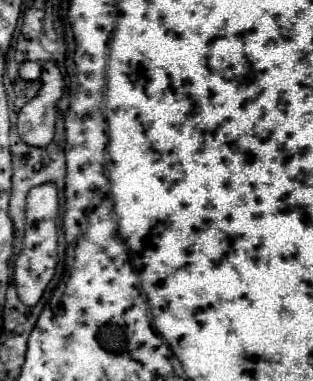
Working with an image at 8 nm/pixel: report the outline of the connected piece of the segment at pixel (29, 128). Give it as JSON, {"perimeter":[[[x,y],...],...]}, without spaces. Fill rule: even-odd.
{"perimeter":[[[44,62],[42,64],[42,74],[40,74],[40,90],[38,94],[18,112],[18,124],[16,124],[16,130],[18,130],[18,136],[26,142],[26,144],[32,144],[35,147],[46,147],[52,138],[54,138],[54,124],[56,124],[56,104],[62,96],[62,90],[64,90],[64,76],[62,72],[58,70],[58,66],[54,62]]]}

